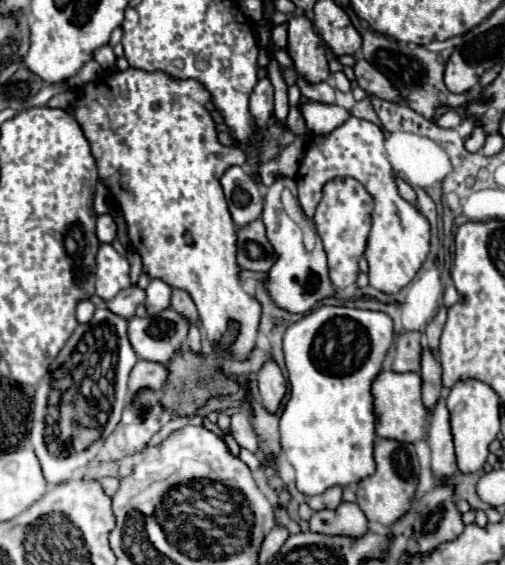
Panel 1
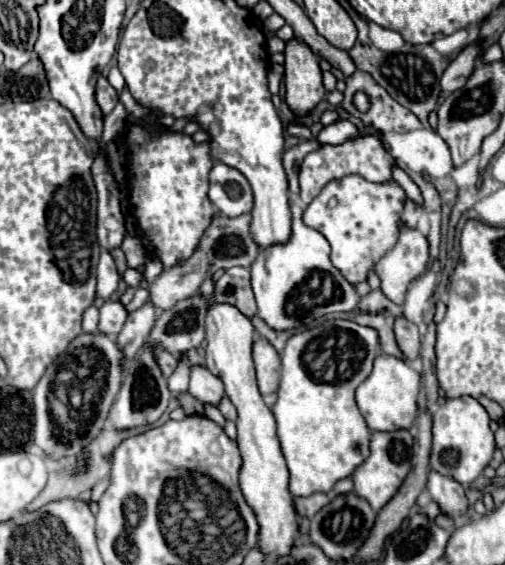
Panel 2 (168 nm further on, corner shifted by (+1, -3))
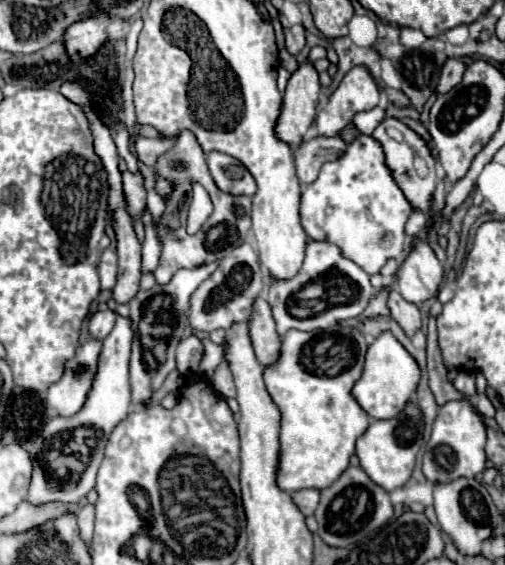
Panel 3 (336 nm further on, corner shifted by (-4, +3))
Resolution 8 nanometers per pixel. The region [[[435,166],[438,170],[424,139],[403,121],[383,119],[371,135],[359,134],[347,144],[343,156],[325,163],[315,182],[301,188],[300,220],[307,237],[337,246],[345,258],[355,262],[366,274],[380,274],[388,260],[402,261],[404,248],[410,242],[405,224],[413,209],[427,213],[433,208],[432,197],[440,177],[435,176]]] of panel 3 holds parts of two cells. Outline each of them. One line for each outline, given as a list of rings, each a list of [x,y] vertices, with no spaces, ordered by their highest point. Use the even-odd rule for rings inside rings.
[[[396,118],[383,119],[370,136],[381,143],[385,151],[386,166],[389,166],[393,172],[394,181],[397,182],[410,205],[413,205],[413,209],[427,213],[433,208],[432,197],[440,177],[435,176],[435,166],[438,170],[438,164],[432,157],[427,143],[416,132],[409,129],[403,121],[396,120]]]
[[[359,134],[347,144],[343,156],[325,163],[315,182],[303,186],[301,191],[300,220],[308,238],[337,246],[345,258],[355,262],[370,275],[380,274],[388,260],[402,261],[404,248],[410,242],[405,232],[405,224],[412,214],[413,205],[410,205],[394,181],[393,172],[386,166],[385,151],[373,136]]]

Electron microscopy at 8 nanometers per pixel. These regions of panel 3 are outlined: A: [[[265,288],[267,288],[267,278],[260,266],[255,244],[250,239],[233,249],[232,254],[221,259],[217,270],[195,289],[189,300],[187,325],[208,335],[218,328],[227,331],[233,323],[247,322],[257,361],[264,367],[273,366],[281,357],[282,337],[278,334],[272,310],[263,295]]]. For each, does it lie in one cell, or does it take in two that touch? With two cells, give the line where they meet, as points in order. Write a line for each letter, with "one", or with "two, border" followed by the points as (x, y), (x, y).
A: two, border (262, 295), (260, 294), (252, 304), (249, 322)

